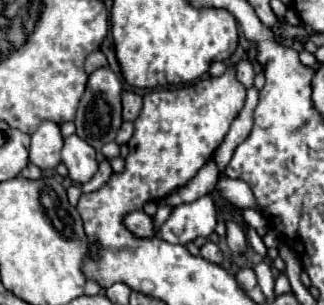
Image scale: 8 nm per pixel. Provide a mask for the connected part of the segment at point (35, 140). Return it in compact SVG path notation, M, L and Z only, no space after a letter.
M42 123L30 141L30 163L40 167L42 171L54 169L60 163L60 149L62 149L62 135L56 123Z

